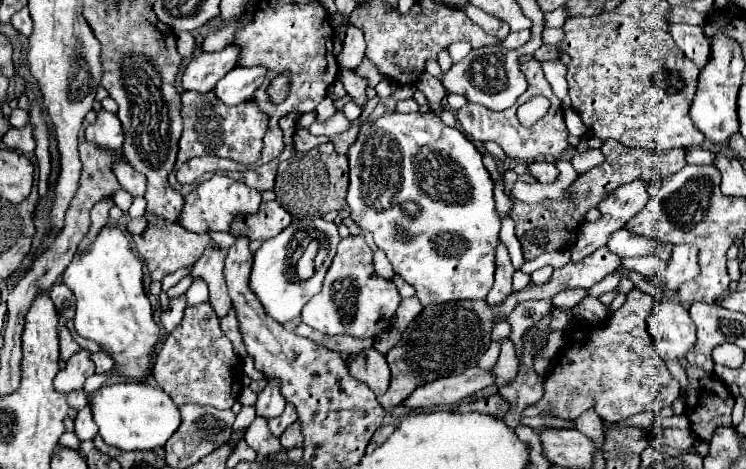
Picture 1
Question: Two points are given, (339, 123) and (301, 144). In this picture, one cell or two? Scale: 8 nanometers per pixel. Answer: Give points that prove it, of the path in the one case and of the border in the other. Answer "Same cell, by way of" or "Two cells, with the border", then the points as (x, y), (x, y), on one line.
Two cells, with the border (308, 129), (310, 133), (315, 136), (327, 136), (330, 138)

